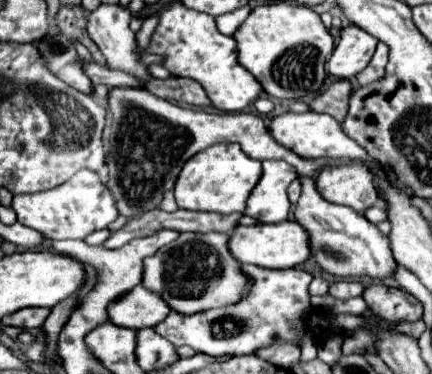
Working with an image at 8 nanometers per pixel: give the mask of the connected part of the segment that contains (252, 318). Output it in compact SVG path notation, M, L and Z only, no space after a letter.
M242 265L242 271L252 279L252 289L250 295L246 295L240 303L220 307L220 309L208 309L194 315L182 315L178 311L170 311L170 315L162 323L158 323L154 331L176 347L188 345L198 353L216 355L216 357L256 353L256 349L268 347L276 339L284 339L300 345L300 339L292 323L300 323L318 335L316 327L324 327L322 323L324 319L320 319L314 313L304 315L304 311L312 309L310 295L308 295L308 285L312 281L310 273L302 271L300 267L264 269L258 265Z

